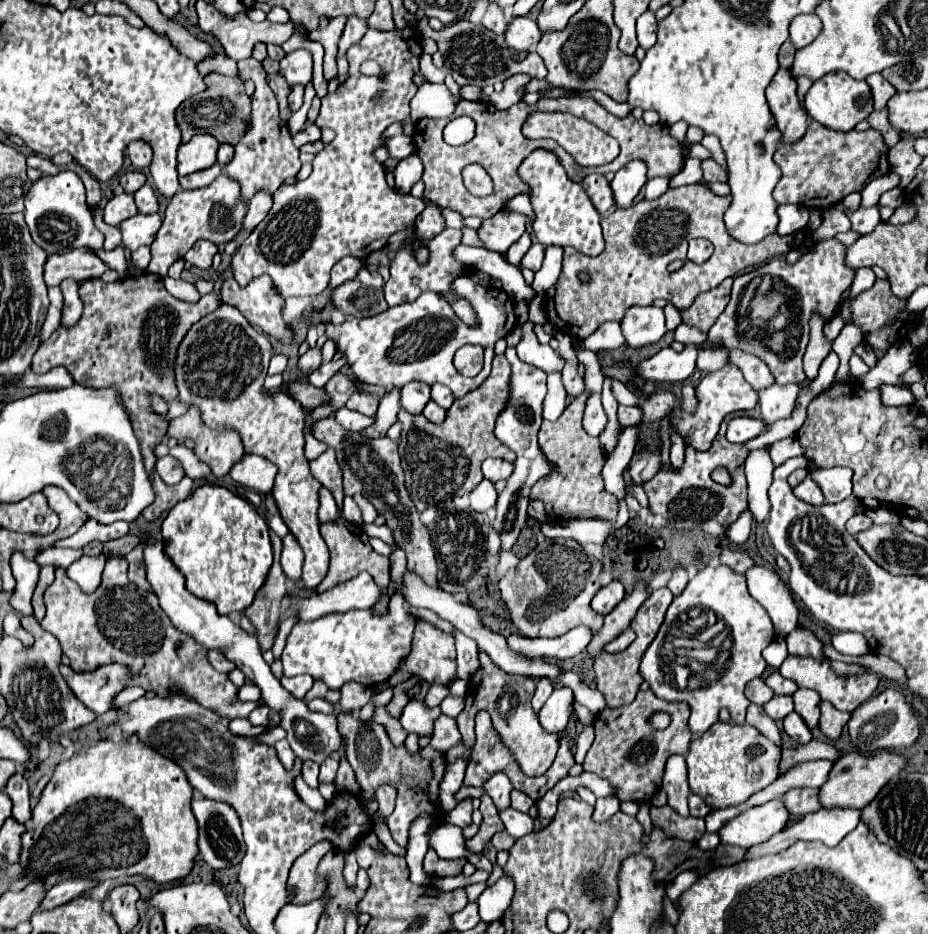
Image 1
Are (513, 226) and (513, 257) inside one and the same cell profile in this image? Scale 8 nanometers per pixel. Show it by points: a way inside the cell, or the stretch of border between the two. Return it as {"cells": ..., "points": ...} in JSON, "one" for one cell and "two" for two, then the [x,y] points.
{"cells":"two","points":[[506,254],[508,252],[508,249],[518,239],[520,239],[520,237],[525,232]]}

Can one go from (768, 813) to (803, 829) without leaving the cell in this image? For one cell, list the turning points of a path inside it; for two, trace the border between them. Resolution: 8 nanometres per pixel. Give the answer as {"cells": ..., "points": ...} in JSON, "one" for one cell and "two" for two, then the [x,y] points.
{"cells":"two","points":[[747,850],[749,850],[749,848],[755,847],[756,845],[761,845],[762,843],[769,841],[776,833],[783,831],[790,824],[791,821]]}

